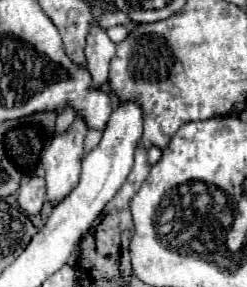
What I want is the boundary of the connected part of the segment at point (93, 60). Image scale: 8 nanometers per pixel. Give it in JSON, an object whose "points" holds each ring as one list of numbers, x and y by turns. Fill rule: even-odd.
{"points":[[95,19,91,21,91,29,87,35,85,57,87,57,87,71,93,79,93,87,95,89,103,87,107,83,109,61,115,57,115,43,107,37,107,31,101,29]]}

